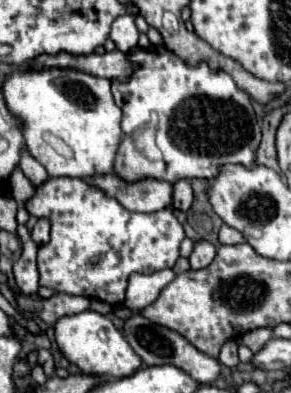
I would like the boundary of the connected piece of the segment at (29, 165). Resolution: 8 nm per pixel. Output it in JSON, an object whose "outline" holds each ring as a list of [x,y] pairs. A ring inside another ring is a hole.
{"outline":[[[23,150],[23,154],[21,154],[19,166],[21,166],[23,174],[33,182],[33,186],[39,186],[41,182],[45,182],[45,180],[49,178],[49,174],[45,172],[45,168],[43,168],[33,156],[29,156],[29,152],[25,152],[25,150]]]}

